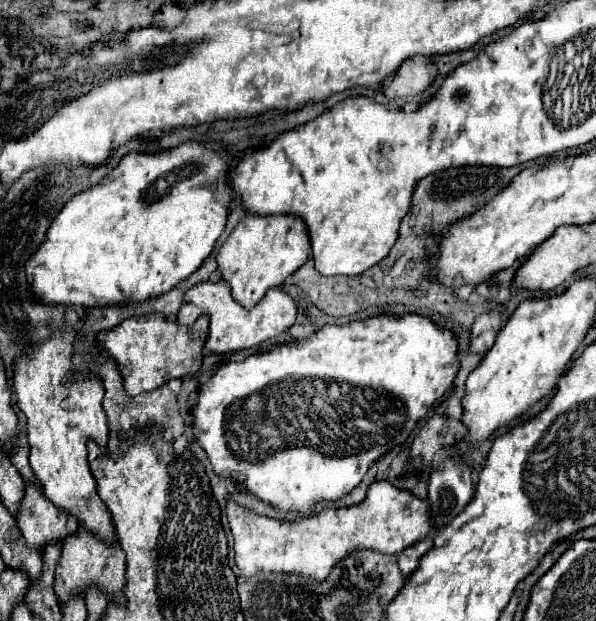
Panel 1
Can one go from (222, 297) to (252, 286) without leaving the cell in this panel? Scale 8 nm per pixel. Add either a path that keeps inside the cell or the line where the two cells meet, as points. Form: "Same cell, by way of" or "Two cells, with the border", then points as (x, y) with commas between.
Two cells, with the border (219, 277), (226, 280), (231, 286), (232, 296), (236, 299), (236, 302), (247, 309), (253, 308), (258, 304), (268, 290), (284, 286)

